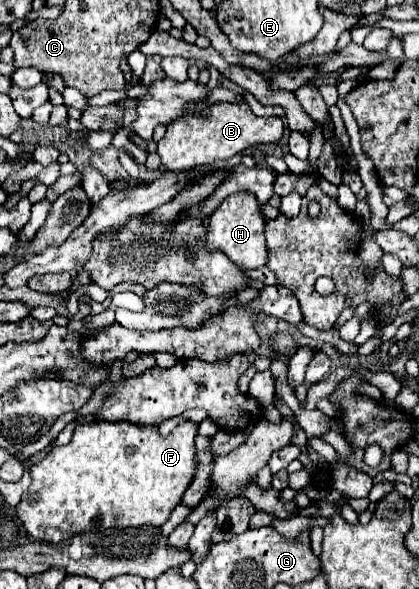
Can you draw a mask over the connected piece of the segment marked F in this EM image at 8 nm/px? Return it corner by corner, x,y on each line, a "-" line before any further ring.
92,421
92,423
84,423
78,425
74,431
74,437
68,445
62,447
54,447
38,465
32,467
30,475
32,475
32,483
30,487
22,493
22,499
18,503
18,519
22,521
24,529
28,531
28,535
32,535
36,541
44,541
44,543
62,543
62,541
70,541
74,535
82,535
82,533
98,533
98,531
106,531
112,527
118,529
126,529
126,527
142,527
142,525
152,525
152,527
160,527
170,519
172,509
180,503
182,493
186,491
186,487
190,485
194,471
196,471
196,459
194,459
194,437
196,437
196,423
192,421
184,421
180,425
176,425
172,429
170,435
162,437
156,427
144,427
144,425
136,425
130,421

